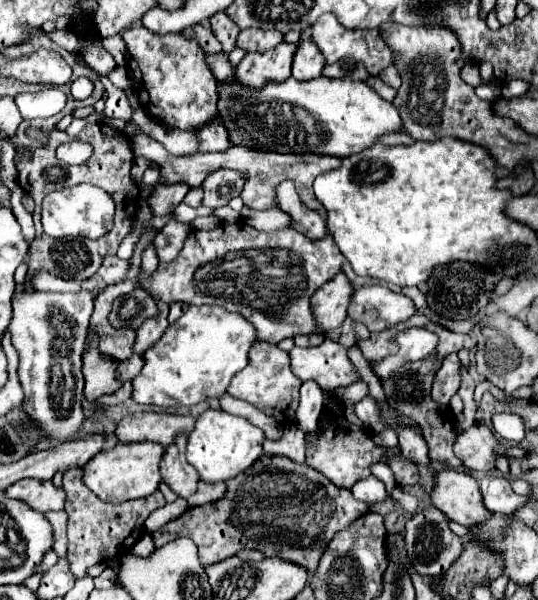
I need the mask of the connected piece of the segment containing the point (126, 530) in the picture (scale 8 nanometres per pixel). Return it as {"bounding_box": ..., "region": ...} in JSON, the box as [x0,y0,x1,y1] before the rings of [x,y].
{"bounding_box":[64,469,166,577],"region":[[[82,469],[66,471],[64,475],[64,491],[66,491],[66,513],[68,513],[68,563],[74,577],[84,577],[86,569],[102,563],[110,555],[124,555],[128,551],[128,537],[132,545],[142,537],[144,533],[144,521],[148,515],[166,505],[166,499],[160,491],[154,491],[148,497],[134,499],[130,503],[112,505],[102,503],[84,483],[82,483]]]}

